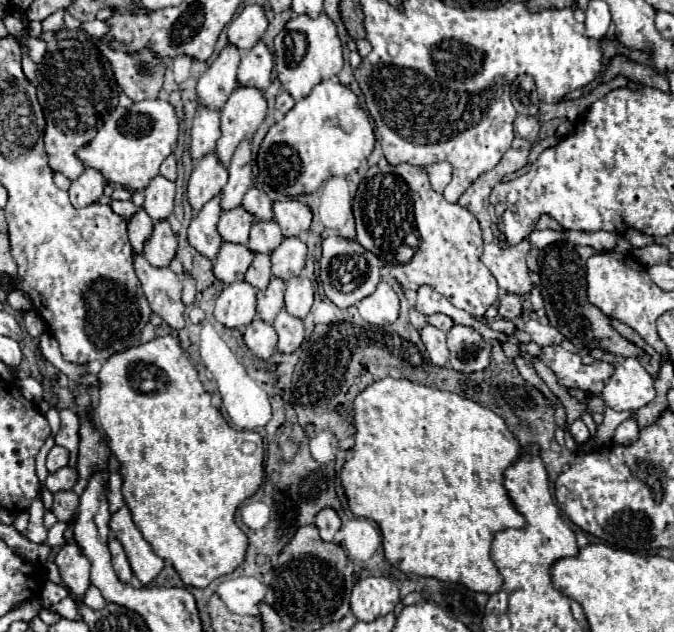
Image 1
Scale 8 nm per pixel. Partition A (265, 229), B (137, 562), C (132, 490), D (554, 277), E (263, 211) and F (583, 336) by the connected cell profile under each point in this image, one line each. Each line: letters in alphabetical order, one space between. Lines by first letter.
A
B
C
D F
E

